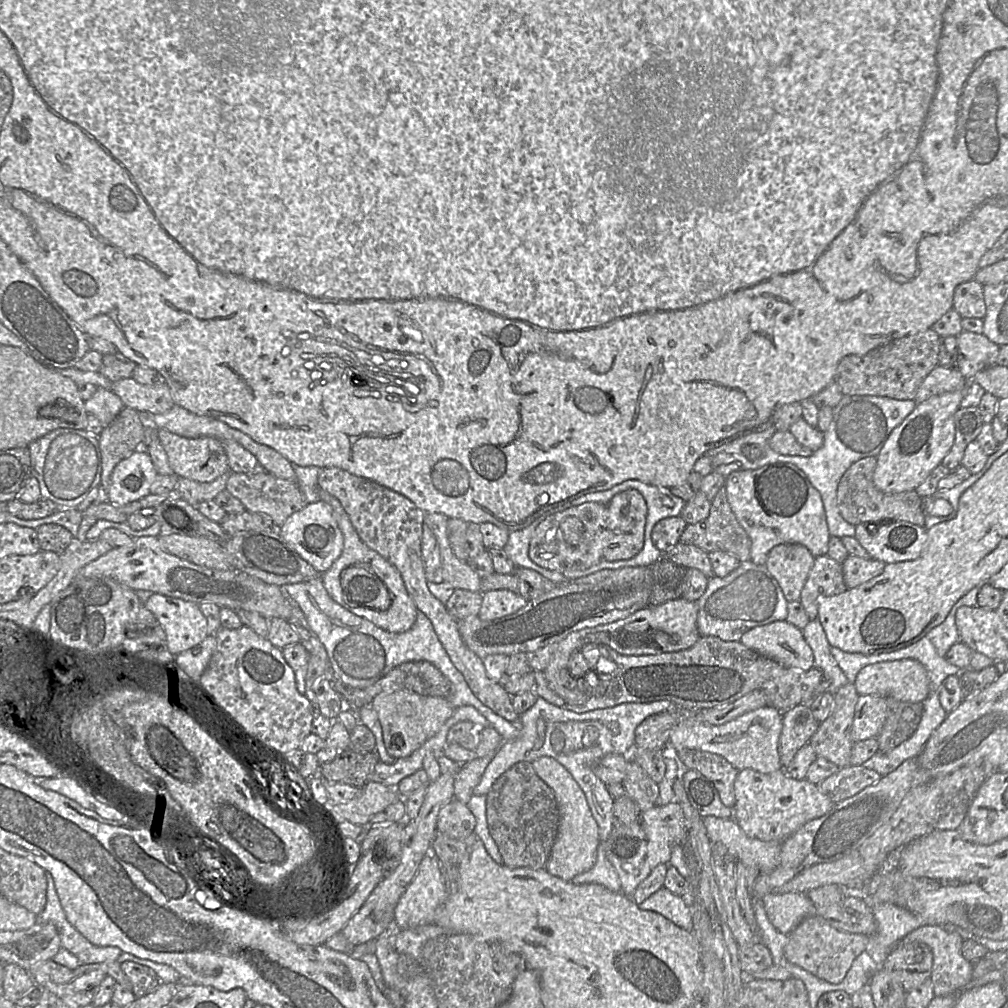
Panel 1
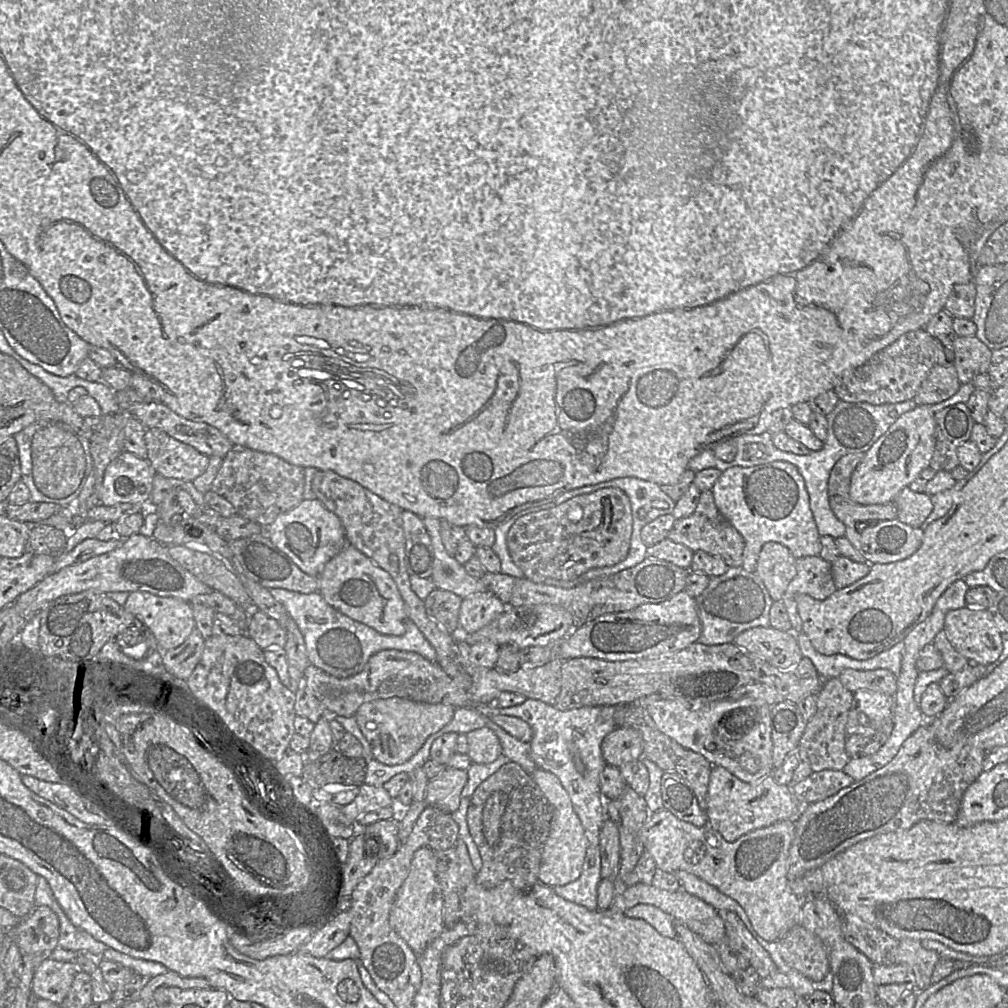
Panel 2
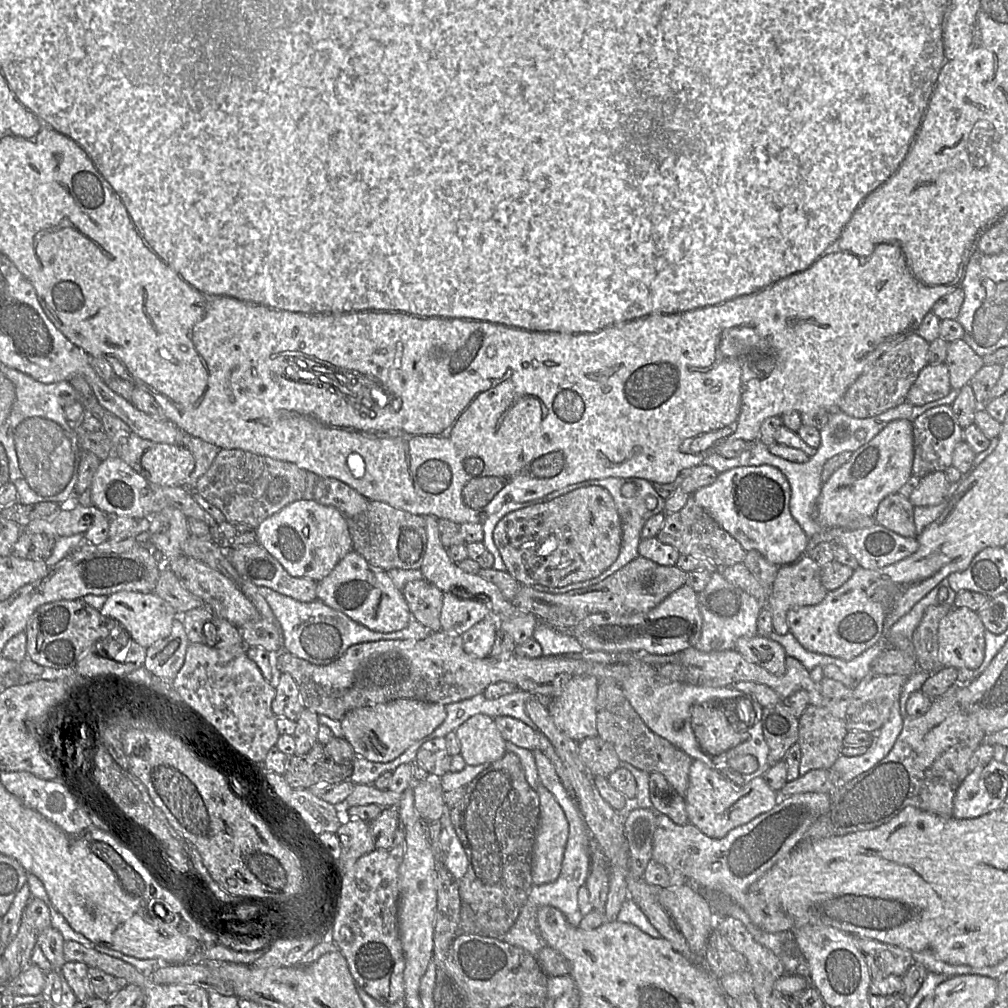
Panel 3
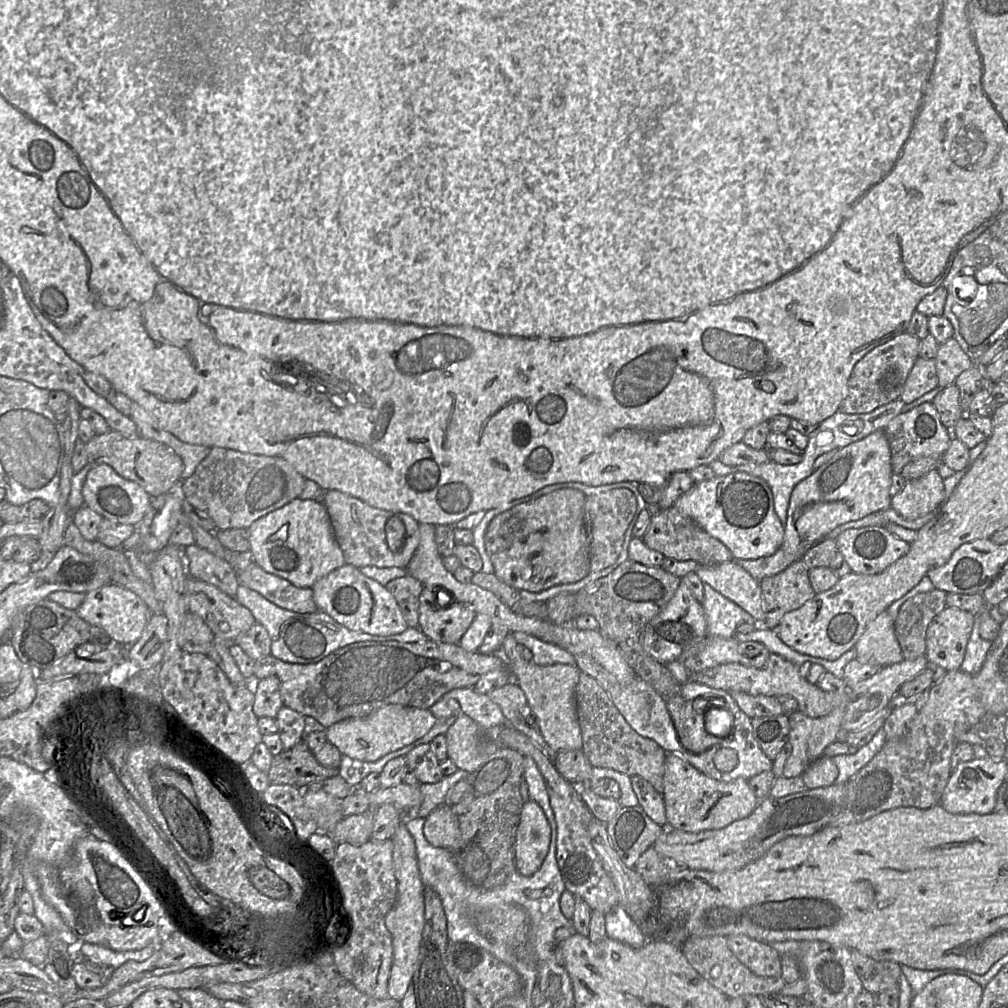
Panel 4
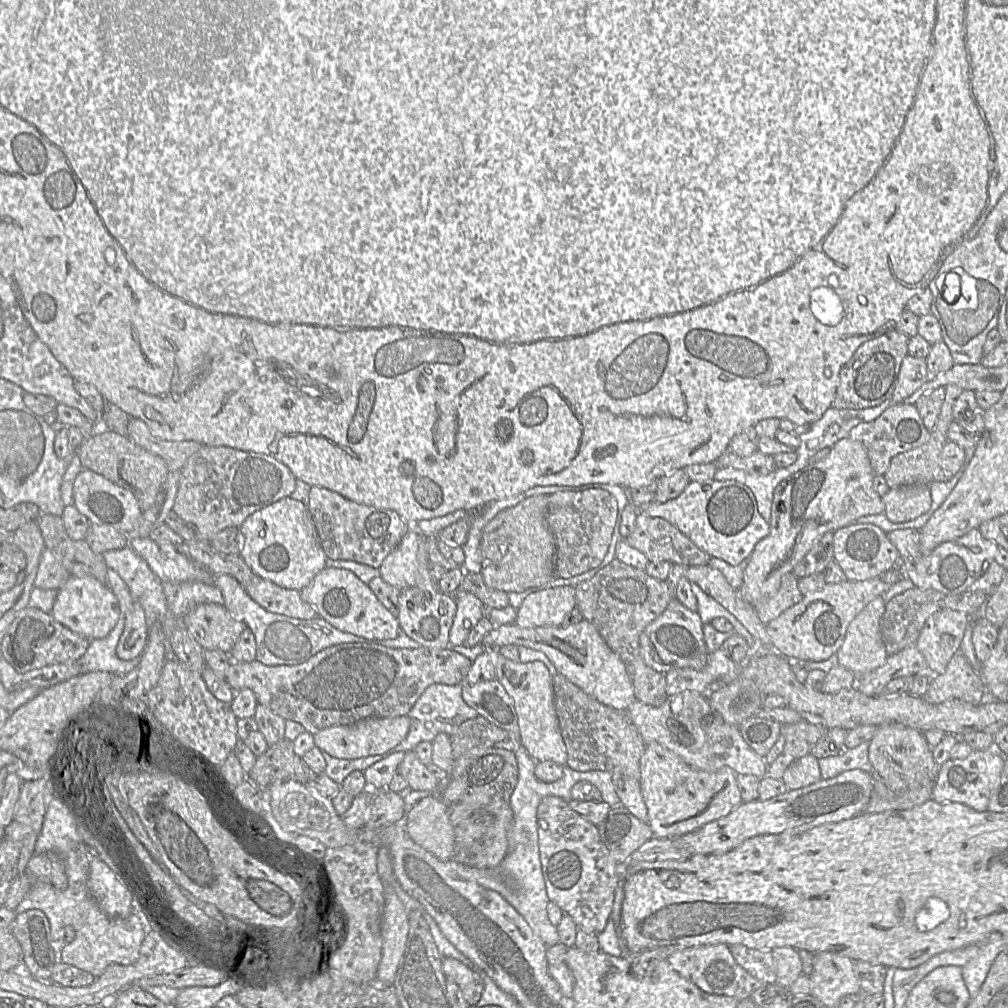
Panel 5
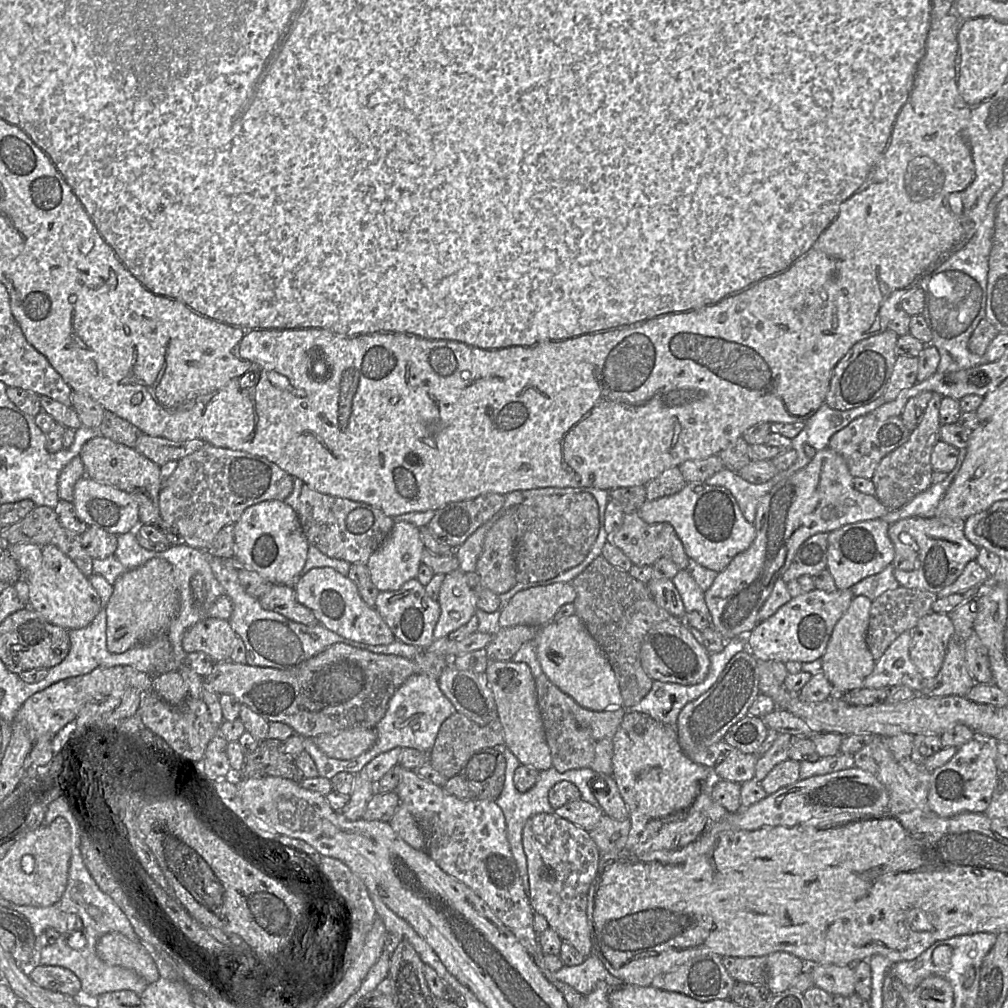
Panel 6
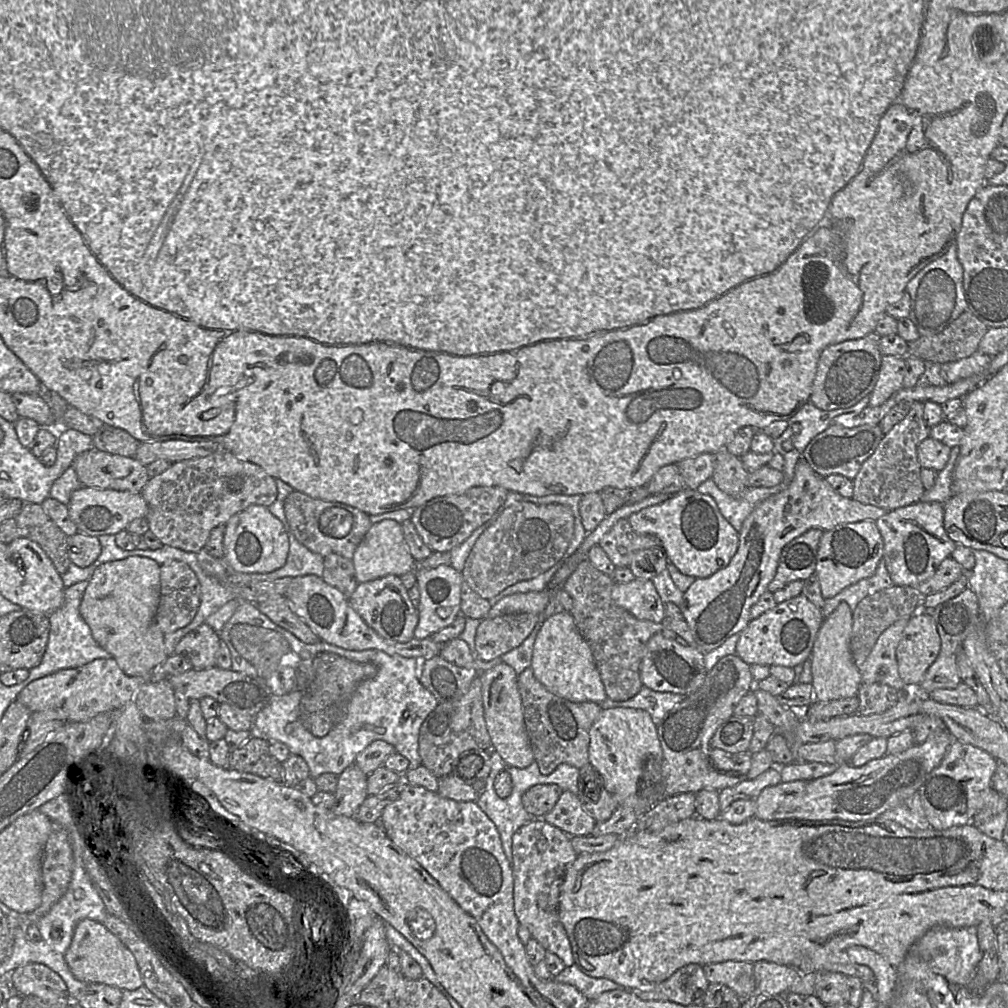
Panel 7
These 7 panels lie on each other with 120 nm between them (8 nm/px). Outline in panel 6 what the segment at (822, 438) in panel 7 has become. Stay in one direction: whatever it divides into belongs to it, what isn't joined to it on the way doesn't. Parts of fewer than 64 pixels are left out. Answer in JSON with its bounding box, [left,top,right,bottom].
[828,414,911,479]

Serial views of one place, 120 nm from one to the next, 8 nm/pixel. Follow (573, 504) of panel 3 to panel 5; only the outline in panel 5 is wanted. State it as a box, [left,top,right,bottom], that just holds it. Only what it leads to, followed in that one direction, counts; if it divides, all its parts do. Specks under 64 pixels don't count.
[480,494,556,593]

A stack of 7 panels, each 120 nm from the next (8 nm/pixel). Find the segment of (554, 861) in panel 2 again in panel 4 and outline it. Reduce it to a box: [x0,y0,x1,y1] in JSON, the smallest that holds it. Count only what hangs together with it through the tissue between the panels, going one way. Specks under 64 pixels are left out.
[516,800,552,876]

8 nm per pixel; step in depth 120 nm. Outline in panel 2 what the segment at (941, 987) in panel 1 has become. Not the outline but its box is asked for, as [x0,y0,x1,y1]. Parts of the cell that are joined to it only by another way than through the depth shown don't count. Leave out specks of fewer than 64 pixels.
[894,938,939,991]

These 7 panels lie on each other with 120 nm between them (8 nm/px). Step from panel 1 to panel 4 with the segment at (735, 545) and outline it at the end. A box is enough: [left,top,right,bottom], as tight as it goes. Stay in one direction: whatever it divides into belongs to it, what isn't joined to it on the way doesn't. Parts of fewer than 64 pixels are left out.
[642,507,734,566]

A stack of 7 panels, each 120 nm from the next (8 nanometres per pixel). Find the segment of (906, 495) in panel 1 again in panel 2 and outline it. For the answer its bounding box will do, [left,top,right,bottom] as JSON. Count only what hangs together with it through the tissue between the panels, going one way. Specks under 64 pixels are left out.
[827,453,897,529]

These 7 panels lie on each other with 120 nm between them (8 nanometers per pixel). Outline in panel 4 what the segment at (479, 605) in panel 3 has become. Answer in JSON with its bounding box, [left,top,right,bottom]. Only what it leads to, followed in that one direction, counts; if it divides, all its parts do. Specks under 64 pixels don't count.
[418,587,477,644]

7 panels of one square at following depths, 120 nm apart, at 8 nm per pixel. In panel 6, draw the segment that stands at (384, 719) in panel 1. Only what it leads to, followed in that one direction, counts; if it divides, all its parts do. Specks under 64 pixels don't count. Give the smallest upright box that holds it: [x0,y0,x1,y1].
[313,728,376,760]

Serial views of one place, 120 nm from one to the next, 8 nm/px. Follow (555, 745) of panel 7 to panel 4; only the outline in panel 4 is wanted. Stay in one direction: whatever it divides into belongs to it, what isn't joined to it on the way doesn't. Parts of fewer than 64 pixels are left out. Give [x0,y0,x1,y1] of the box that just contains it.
[576,673,667,794]

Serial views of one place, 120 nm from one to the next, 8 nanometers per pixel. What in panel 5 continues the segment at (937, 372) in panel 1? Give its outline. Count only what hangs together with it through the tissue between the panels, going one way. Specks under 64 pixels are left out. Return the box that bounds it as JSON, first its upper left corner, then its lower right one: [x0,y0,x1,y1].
[891,355,926,404]

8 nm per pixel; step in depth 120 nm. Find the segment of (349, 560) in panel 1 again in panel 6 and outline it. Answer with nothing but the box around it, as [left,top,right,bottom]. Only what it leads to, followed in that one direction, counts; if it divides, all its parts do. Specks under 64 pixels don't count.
[293,567,396,645]

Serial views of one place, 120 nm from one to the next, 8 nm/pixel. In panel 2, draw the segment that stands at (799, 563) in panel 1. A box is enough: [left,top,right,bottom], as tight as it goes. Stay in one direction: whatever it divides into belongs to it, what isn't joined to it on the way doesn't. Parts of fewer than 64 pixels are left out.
[754,542,796,601]

